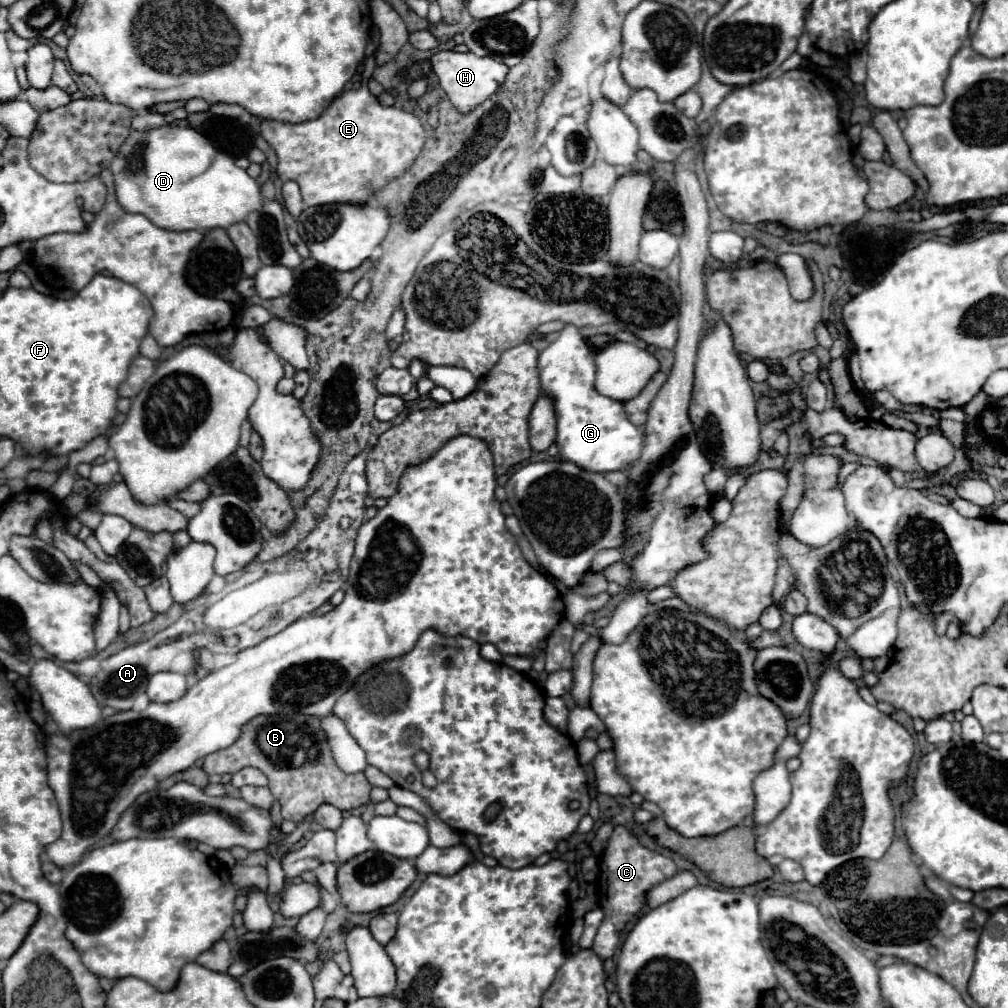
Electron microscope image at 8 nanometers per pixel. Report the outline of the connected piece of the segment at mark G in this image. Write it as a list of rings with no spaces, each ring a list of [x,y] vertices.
[[[566,325],[560,331],[558,339],[550,343],[544,351],[540,351],[538,369],[542,393],[548,395],[554,403],[558,421],[556,445],[560,449],[562,459],[572,461],[588,471],[606,473],[606,471],[622,471],[634,459],[640,457],[644,435],[636,425],[628,421],[624,403],[604,397],[594,389],[596,377],[594,351],[588,347],[578,327]]]

